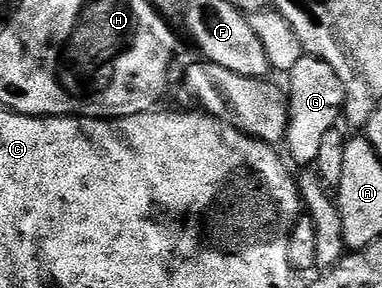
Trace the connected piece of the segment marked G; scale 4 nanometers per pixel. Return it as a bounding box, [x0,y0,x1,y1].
[284,55,345,167]

